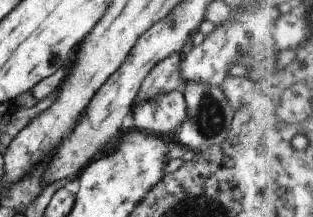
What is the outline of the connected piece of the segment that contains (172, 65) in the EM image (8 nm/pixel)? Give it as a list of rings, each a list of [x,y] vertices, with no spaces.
[[[184,53],[173,54],[165,60],[161,60],[159,64],[155,64],[151,68],[151,72],[147,74],[143,80],[139,94],[135,97],[132,106],[137,106],[145,100],[151,100],[159,94],[171,92],[173,90],[182,91],[184,87],[183,78],[181,78],[181,61]]]

